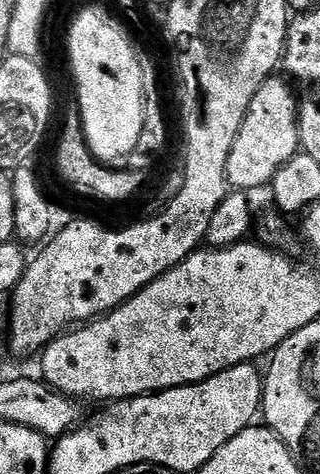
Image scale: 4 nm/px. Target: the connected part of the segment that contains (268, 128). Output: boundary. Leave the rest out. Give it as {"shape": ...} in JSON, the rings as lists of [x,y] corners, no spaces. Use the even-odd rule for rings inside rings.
{"shape":[[[280,77],[268,78],[259,92],[255,92],[255,100],[251,100],[243,128],[227,156],[227,176],[234,191],[254,192],[260,186],[268,187],[279,170],[301,150],[297,127],[299,98],[294,87]]]}

